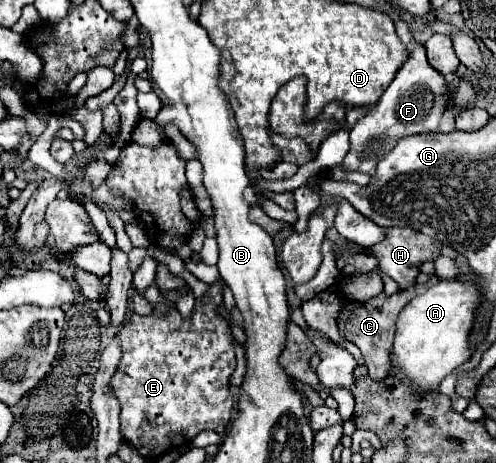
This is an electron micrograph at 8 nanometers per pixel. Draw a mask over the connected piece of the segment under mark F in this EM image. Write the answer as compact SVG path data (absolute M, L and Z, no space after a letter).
M417 43L409 51L407 61L401 65L391 85L381 95L377 107L371 109L363 119L359 119L351 129L351 149L343 161L343 167L349 171L363 171L373 175L377 159L383 159L397 145L397 141L409 135L435 131L447 105L447 93L449 87L445 77L429 65L425 47Z

